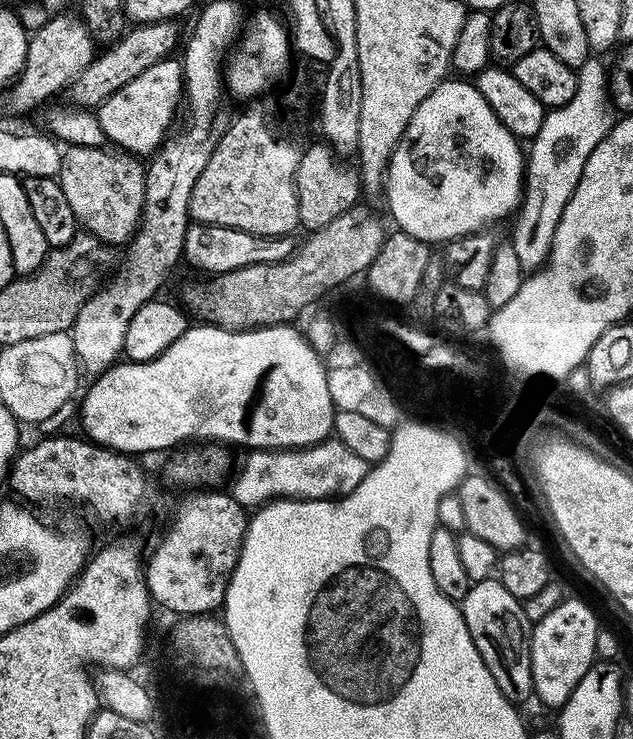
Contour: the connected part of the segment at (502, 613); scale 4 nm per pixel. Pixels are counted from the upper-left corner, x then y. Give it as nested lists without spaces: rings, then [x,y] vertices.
[[[499,578],[473,583],[462,599],[464,621],[484,667],[490,670],[498,690],[516,702],[533,695],[530,628],[527,623],[524,625],[524,608],[525,605],[502,586]]]

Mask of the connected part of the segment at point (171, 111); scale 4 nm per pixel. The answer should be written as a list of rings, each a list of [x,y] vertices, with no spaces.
[[[169,58],[159,60],[150,70],[142,70],[134,82],[126,82],[122,90],[110,94],[94,115],[102,126],[105,141],[112,140],[117,149],[137,157],[151,157],[163,145],[169,135],[168,127],[176,116],[176,111],[182,108],[184,94],[184,65],[179,59]]]

